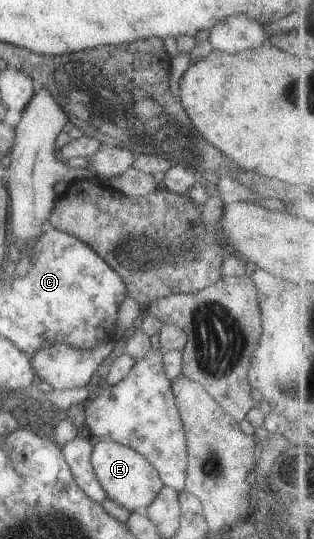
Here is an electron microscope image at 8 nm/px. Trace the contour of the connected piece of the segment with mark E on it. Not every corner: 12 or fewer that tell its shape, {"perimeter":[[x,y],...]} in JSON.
{"perimeter":[[99,440],[90,463],[105,496],[140,512],[164,485],[138,452]]}

